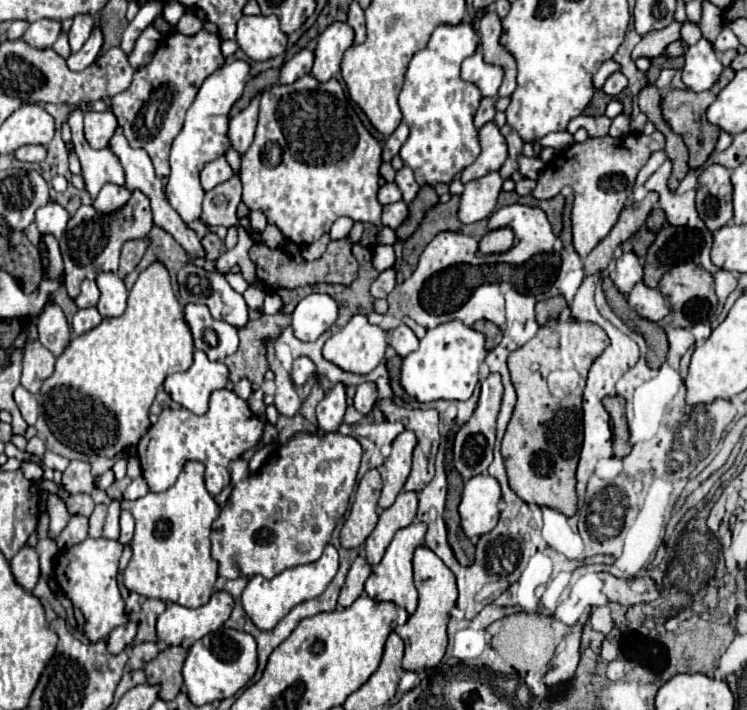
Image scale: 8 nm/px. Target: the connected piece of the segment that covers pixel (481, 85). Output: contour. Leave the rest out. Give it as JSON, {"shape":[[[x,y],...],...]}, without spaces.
{"shape":[[[478,46],[476,54],[466,58],[462,64],[462,78],[478,86],[480,94],[486,98],[494,98],[498,94],[504,70],[500,66],[490,66],[482,60],[482,48]]]}

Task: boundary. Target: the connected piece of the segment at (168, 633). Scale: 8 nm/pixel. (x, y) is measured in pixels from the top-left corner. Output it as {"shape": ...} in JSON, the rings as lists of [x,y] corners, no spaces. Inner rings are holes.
{"shape":[[[224,590],[214,592],[210,602],[192,610],[180,604],[168,604],[158,616],[158,640],[168,646],[192,646],[196,640],[216,632],[232,612],[232,596]]]}

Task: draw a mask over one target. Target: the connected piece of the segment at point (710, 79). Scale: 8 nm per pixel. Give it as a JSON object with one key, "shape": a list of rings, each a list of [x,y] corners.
{"shape":[[[700,38],[694,46],[686,50],[686,64],[684,64],[682,80],[690,90],[704,92],[704,90],[710,90],[718,82],[722,70],[724,66],[718,60],[712,44],[706,38]]]}

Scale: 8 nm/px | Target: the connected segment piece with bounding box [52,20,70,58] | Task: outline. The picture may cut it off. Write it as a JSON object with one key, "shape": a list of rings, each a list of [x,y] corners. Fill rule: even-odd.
{"shape":[[[62,20],[62,32],[60,32],[60,36],[58,36],[56,44],[52,46],[52,48],[54,48],[54,52],[56,52],[56,54],[60,54],[62,58],[68,58],[68,56],[70,56],[70,46],[68,46],[68,30],[70,30],[70,24]]]}

